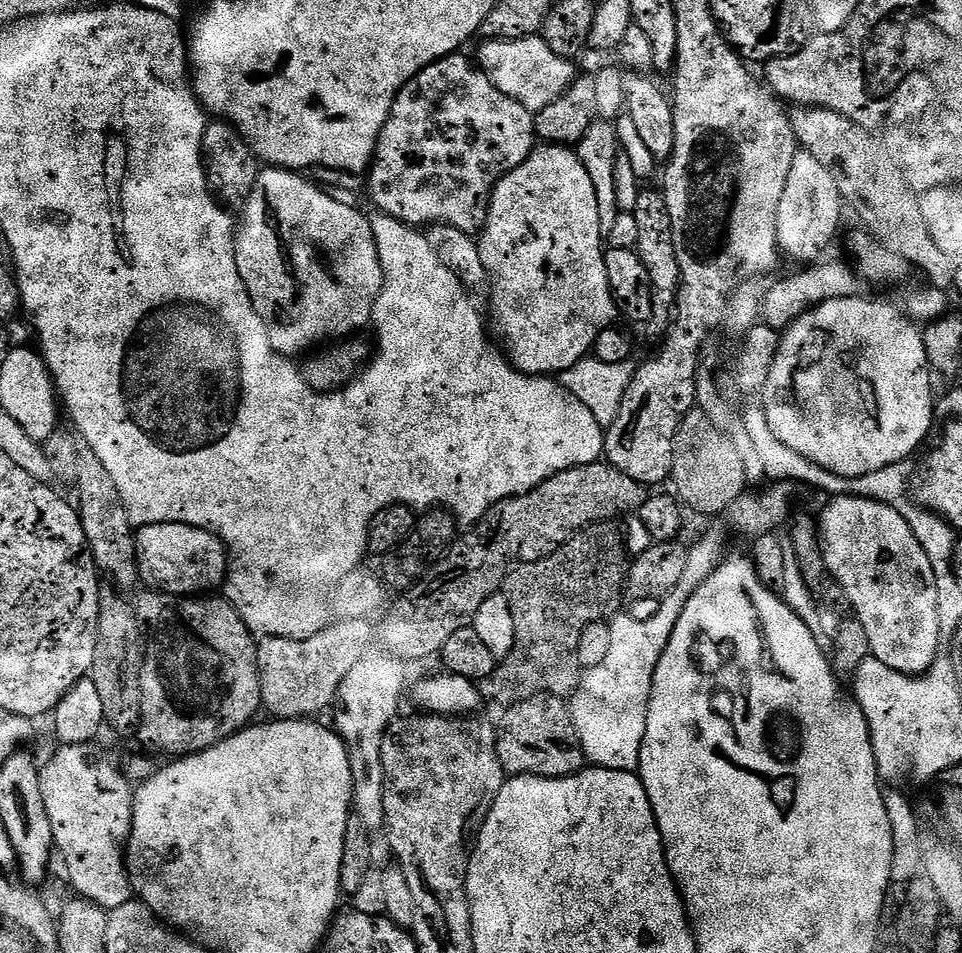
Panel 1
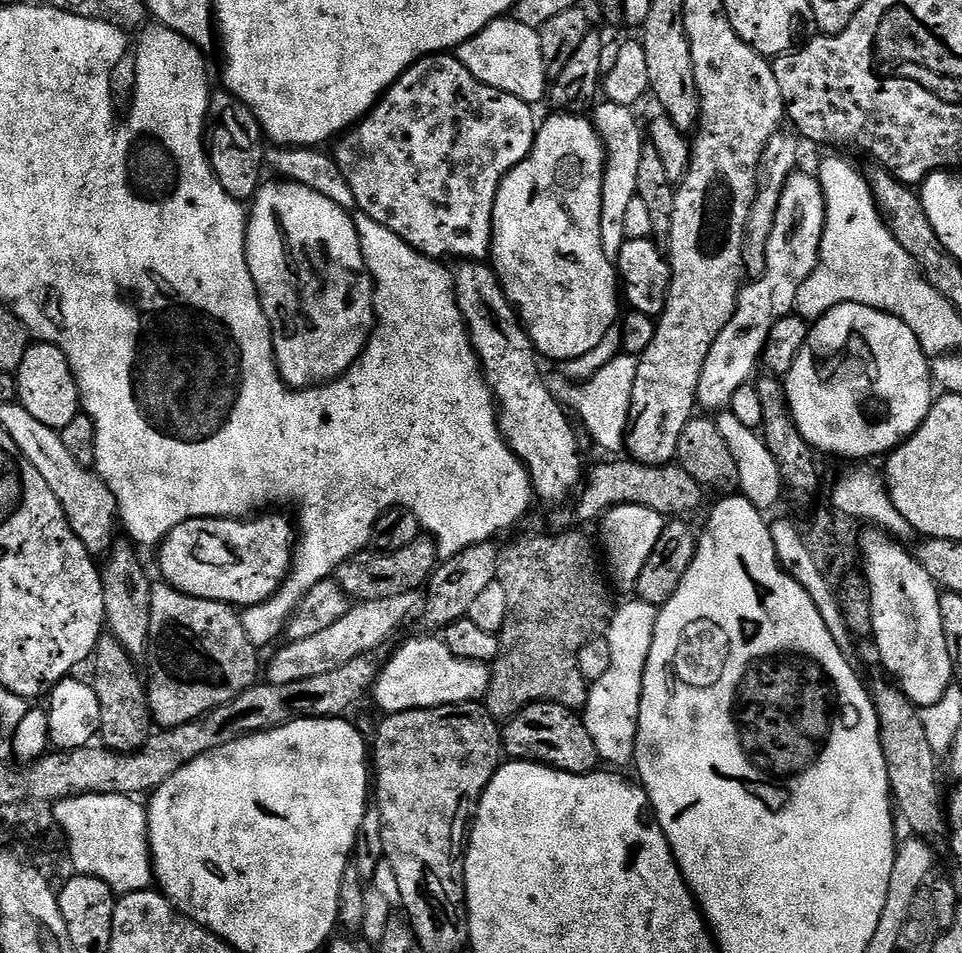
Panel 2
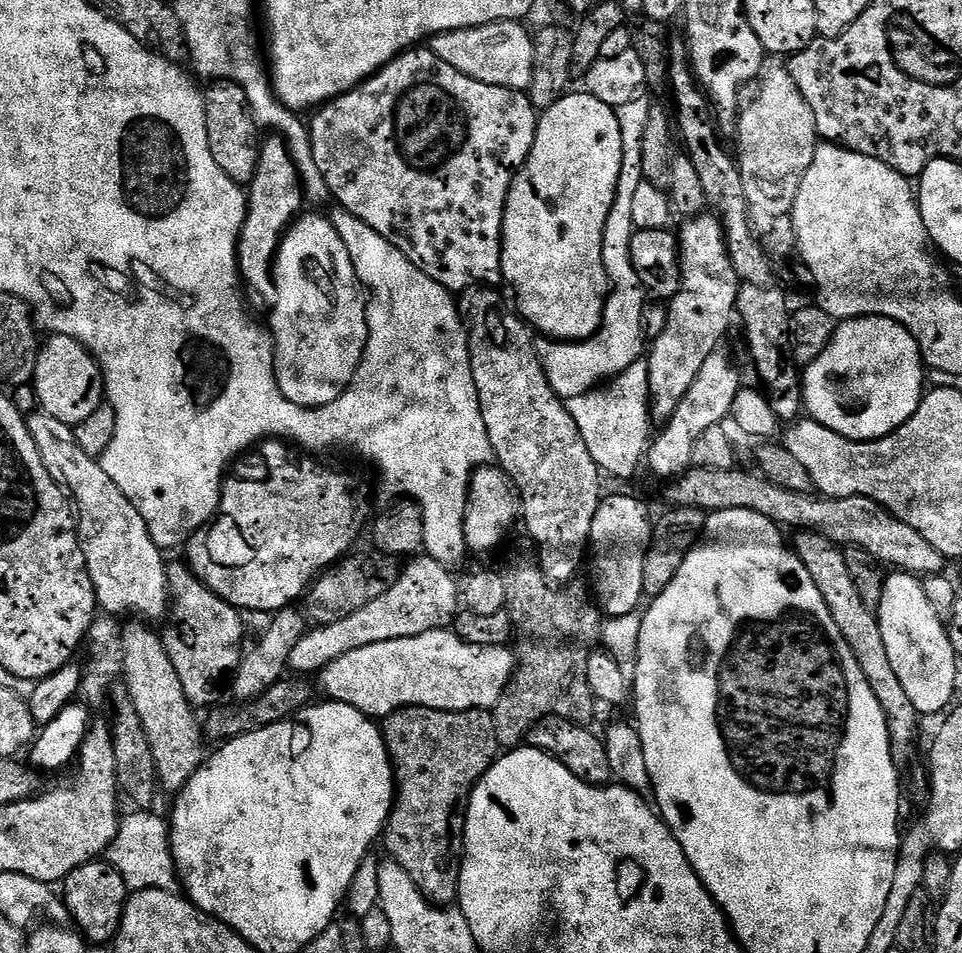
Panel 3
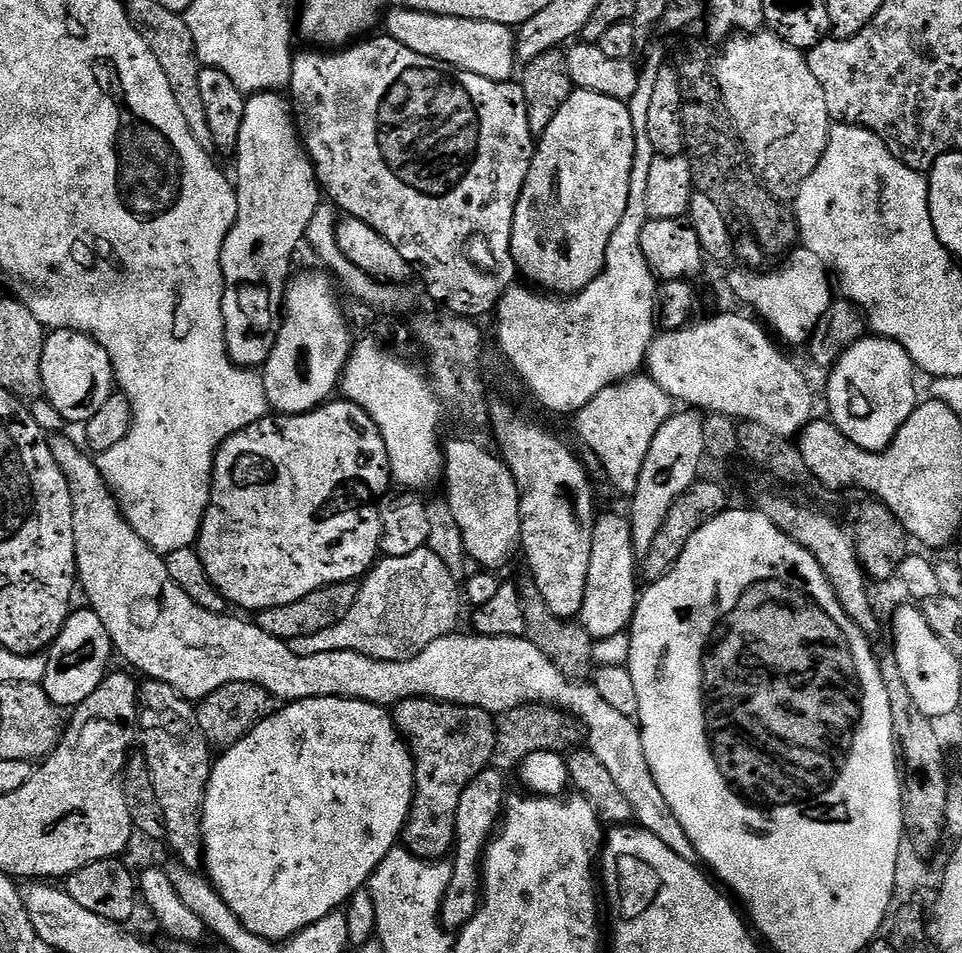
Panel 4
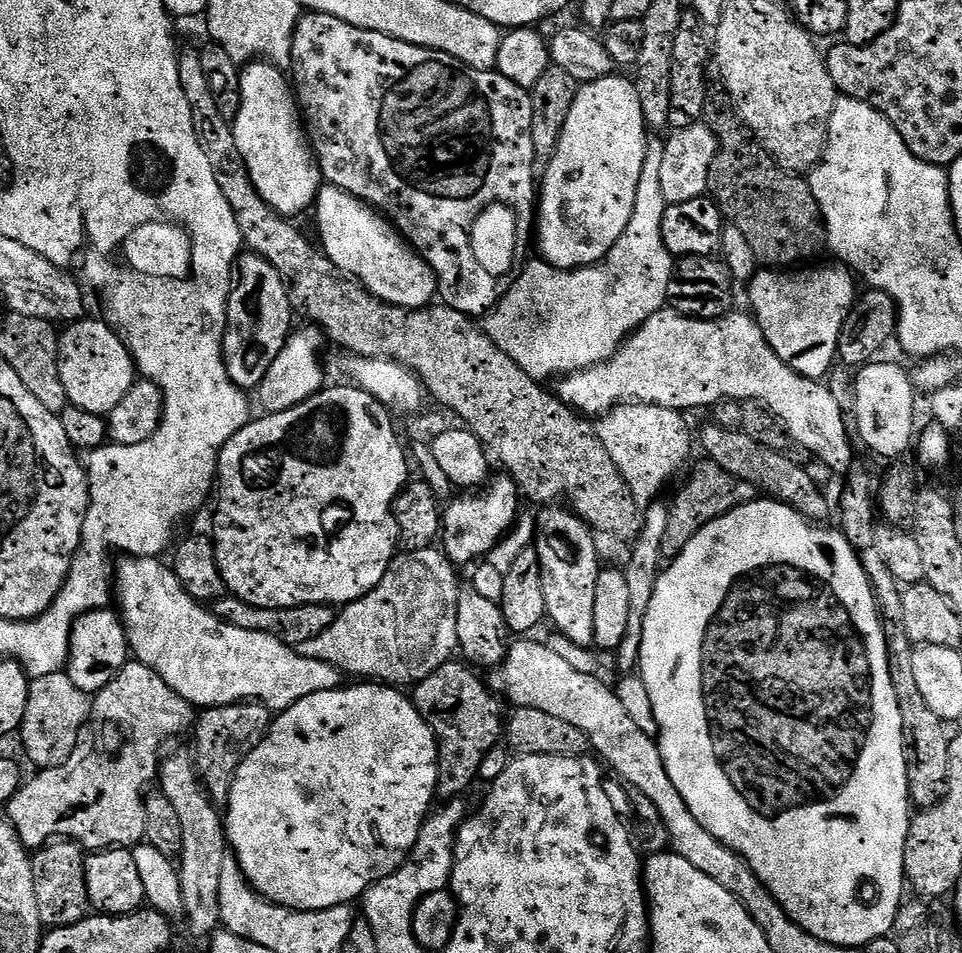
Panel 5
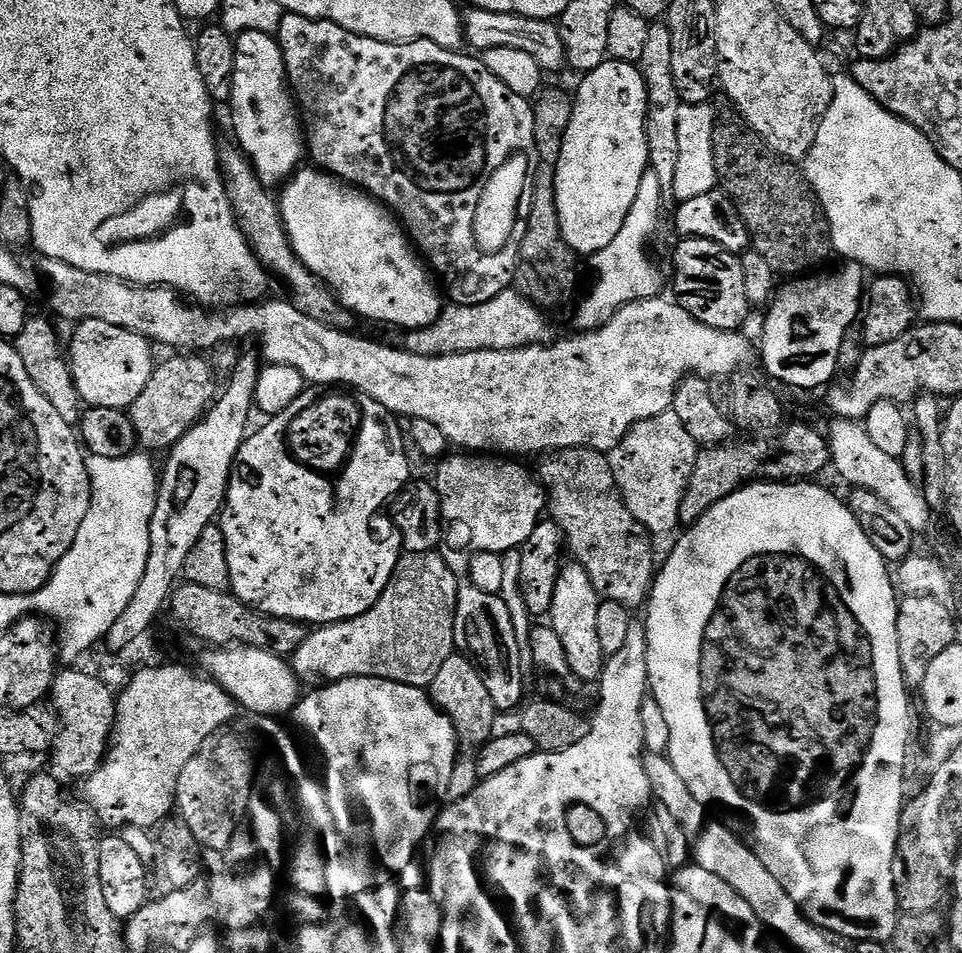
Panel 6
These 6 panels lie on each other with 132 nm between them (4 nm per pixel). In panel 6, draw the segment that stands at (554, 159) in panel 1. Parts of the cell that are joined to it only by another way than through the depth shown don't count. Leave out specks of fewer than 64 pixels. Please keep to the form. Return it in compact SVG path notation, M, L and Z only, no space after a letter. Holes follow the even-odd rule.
M611 58L583 77L580 89L574 92L570 126L562 144L562 154L556 167L556 213L560 219L562 238L581 257L591 257L614 242L648 167L648 138L644 124L648 121L648 87L644 75L635 64L618 62Z

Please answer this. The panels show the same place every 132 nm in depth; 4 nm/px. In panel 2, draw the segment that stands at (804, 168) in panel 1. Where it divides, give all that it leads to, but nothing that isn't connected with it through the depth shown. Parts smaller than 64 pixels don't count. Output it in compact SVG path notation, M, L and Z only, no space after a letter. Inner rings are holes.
M803 170L793 172L782 190L782 198L778 198L778 210L774 214L774 228L770 230L770 242L766 242L766 274L761 280L745 283L745 288L743 285L735 293L734 307L731 309L726 326L722 326L722 334L714 338L714 346L710 346L710 354L706 354L706 362L702 366L702 378L698 378L698 390L696 391L696 403L701 409L727 409L731 405L734 393L753 379L752 371L761 363L764 343L768 341L774 322L795 313L798 290L802 282L806 282L806 278L810 278L810 274L816 269L816 263L820 260L825 222L824 191L820 188L819 179L813 173L811 176Z

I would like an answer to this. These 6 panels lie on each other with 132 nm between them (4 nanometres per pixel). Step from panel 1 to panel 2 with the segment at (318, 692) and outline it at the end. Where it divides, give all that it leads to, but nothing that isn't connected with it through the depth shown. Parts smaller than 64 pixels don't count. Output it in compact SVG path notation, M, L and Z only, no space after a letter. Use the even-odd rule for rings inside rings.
M411 592L410 594L398 594L395 598L378 598L377 600L365 600L356 602L349 607L346 614L342 614L342 618L338 618L338 622L334 622L334 626L320 631L318 634L312 635L310 638L302 638L301 640L293 640L285 643L285 648L280 648L272 656L272 661L267 661L266 672L268 668L267 683L285 684L286 682L302 682L302 678L314 678L317 674L326 674L326 670L338 670L342 666L346 666L346 662L350 662L350 658L358 658L367 652L377 651L387 642L388 638L395 634L403 624L408 624L412 619L419 617L422 612L422 596L420 592Z

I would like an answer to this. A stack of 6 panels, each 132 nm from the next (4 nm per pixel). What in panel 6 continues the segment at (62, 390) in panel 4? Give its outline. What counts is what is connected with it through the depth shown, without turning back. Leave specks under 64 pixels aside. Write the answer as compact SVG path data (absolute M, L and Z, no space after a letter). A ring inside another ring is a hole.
M81 320L75 328L76 333L72 336L72 345L67 345L66 355L72 365L72 377L81 401L93 408L131 408L134 398L146 390L146 382L150 382L150 374L156 369L157 361L152 360L153 345L130 330L122 330L122 326L110 326L110 322Z

